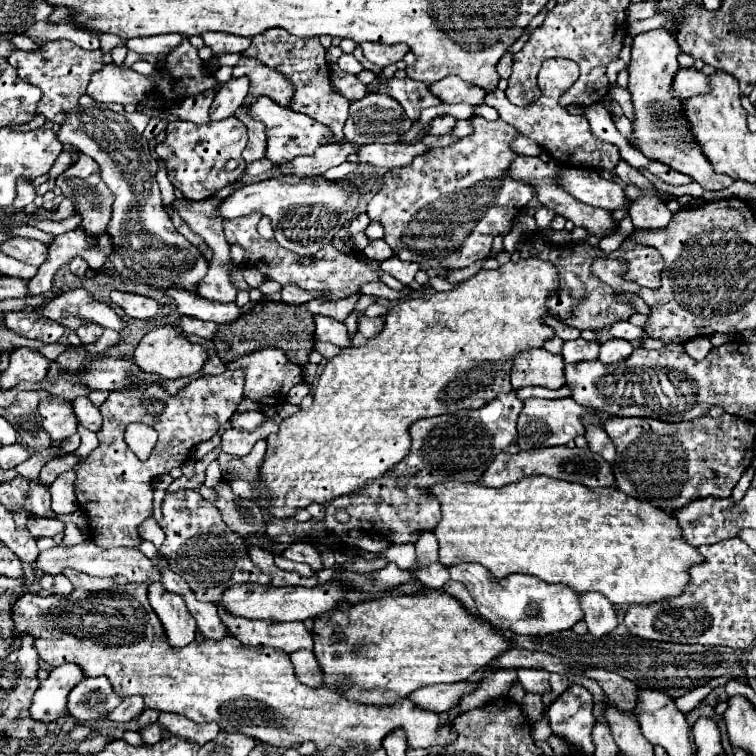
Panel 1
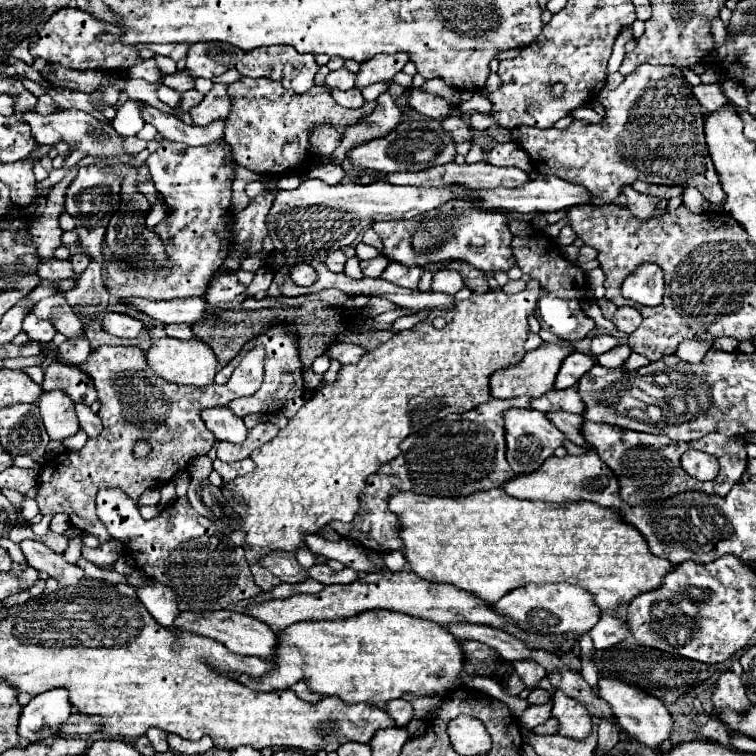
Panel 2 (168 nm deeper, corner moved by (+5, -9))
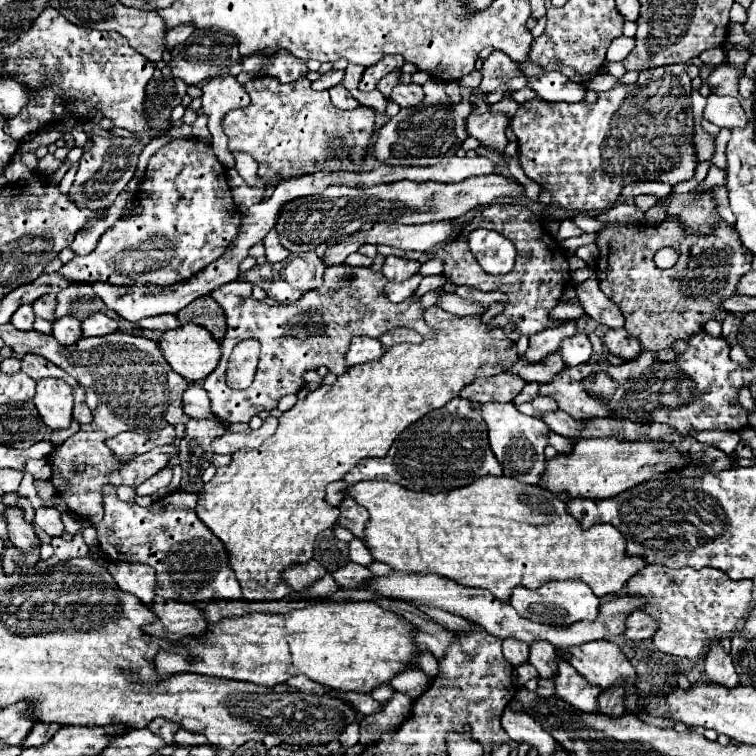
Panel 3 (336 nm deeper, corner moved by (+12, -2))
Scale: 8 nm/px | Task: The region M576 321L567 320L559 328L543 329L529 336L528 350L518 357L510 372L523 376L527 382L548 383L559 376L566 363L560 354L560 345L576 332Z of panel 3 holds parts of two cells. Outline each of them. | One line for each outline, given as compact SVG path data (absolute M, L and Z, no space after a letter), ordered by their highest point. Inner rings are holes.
M567 320L567 324L562 324L559 328L543 329L529 336L529 346L523 353L524 358L531 361L531 364L536 364L545 357L552 356L552 353L560 350L564 340L577 333L576 327L575 320Z
M556 351L556 353L552 353L552 356L545 357L536 364L531 364L531 361L524 356L519 356L510 372L523 376L523 379L527 382L543 384L553 381L566 367L562 354Z

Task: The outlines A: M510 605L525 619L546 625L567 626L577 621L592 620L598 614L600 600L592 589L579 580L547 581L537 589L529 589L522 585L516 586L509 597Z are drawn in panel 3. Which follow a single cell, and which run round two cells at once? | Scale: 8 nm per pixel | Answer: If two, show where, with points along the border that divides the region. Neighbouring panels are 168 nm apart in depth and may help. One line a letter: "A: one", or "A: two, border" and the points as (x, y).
A: one

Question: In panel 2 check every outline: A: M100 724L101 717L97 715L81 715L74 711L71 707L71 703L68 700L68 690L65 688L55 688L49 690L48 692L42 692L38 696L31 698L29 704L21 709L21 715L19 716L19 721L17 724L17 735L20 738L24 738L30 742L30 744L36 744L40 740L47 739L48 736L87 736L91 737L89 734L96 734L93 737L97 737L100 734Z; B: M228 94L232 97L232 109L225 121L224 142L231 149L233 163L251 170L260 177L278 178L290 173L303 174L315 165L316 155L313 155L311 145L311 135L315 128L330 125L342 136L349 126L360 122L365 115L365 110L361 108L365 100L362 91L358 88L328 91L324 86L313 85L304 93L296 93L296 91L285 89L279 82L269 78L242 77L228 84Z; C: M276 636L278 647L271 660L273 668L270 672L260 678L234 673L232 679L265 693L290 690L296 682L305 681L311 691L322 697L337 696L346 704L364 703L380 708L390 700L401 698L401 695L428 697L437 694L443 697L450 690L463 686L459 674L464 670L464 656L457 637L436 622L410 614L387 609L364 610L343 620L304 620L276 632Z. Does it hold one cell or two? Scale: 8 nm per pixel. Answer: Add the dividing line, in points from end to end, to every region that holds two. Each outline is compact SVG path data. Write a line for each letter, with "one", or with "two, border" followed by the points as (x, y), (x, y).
A: two, border (73, 710), (57, 727), (56, 734)
B: two, border (330, 91), (330, 95), (341, 106), (360, 108)
C: one

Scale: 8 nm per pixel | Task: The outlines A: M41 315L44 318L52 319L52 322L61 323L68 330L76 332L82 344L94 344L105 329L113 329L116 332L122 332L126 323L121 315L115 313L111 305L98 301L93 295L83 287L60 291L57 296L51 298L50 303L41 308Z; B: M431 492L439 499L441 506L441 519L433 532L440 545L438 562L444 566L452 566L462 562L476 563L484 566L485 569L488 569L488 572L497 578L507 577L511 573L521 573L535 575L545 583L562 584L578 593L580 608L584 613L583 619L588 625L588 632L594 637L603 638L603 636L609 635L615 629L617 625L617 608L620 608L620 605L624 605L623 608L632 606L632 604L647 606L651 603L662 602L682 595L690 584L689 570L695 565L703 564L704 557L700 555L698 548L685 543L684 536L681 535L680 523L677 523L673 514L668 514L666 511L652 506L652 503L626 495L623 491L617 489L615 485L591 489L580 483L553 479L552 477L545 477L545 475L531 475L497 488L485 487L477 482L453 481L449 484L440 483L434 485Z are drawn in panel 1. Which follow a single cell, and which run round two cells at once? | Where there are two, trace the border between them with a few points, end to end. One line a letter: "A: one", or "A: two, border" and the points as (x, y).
A: two, border (105, 328), (99, 324), (89, 322), (83, 323), (76, 331)
B: two, border (578, 594), (586, 591), (597, 591), (617, 607)

